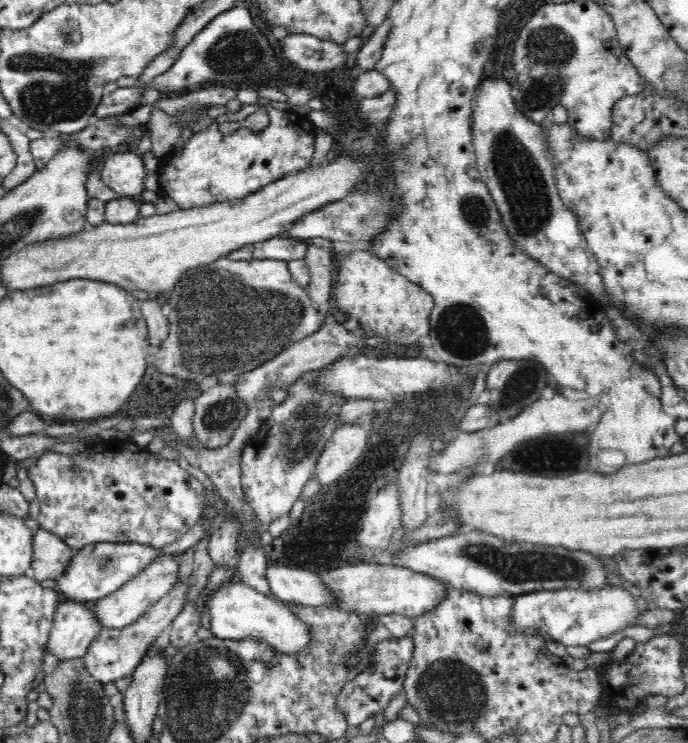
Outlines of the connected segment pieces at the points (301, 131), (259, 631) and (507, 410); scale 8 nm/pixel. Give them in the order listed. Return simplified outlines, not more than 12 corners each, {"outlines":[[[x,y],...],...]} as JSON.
{"outlines":[[[242,103],[159,160],[181,210],[246,198],[311,166],[310,120],[266,107],[269,125],[220,132]],[[239,581],[205,600],[219,639],[256,639],[294,654],[307,626]],[[532,360],[486,369],[498,423],[540,399],[549,372]]]}

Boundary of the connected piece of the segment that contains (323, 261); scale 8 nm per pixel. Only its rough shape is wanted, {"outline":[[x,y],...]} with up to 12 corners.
{"outline":[[309,242],[306,294],[320,308],[332,297],[333,252]]}

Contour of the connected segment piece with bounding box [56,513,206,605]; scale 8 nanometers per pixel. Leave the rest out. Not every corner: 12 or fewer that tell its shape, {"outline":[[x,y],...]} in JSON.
{"outline":[[204,513],[178,542],[155,549],[97,542],[77,550],[56,581],[63,599],[91,605],[154,558],[206,534]]}

